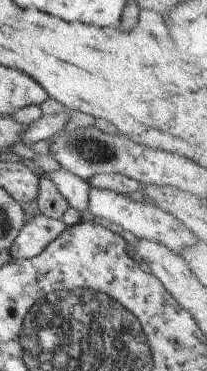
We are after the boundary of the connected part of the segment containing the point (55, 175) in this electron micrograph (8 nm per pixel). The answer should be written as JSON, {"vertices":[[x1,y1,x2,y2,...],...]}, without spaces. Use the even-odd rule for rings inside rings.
{"vertices":[[64,168,45,175,67,199,69,207,80,212,87,209,89,185,86,181]]}

